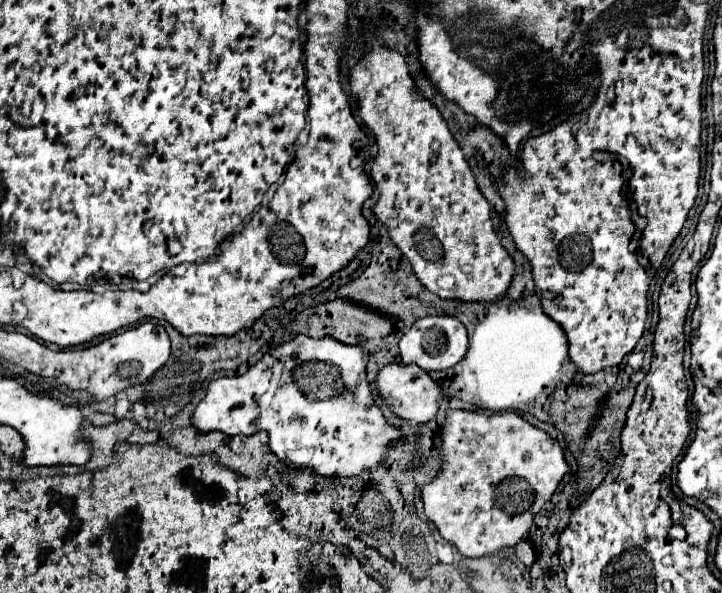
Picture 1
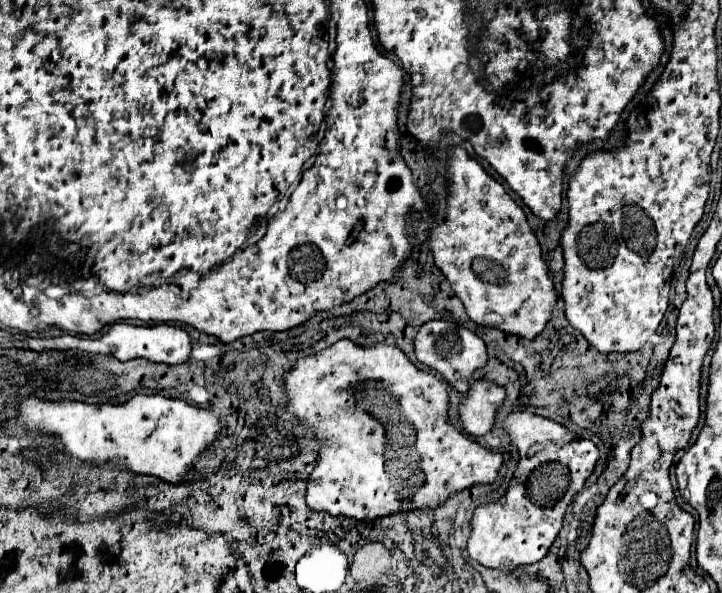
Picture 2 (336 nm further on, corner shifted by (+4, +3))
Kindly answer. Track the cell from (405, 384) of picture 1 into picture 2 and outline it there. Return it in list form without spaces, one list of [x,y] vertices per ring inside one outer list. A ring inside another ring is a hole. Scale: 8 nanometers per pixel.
[[[473,381],[461,403],[463,429],[469,435],[487,435],[495,425],[499,407],[505,403],[505,389],[491,381]]]

